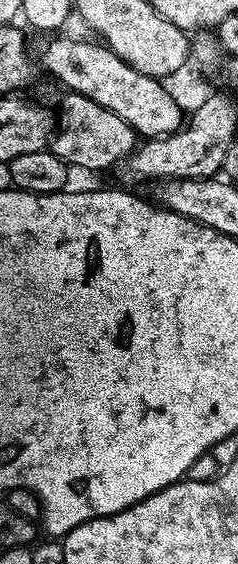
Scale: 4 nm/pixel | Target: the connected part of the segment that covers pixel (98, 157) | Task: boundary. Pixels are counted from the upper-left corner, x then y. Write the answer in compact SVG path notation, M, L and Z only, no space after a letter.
M63 92L62 110L56 113L56 132L52 138L52 151L60 159L64 159L66 164L78 169L110 169L114 164L125 162L126 158L134 152L139 144L140 138L135 133L132 126L124 123L120 115L108 111L108 107L100 107L92 99L88 99L79 93Z

